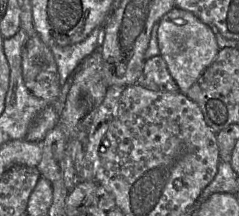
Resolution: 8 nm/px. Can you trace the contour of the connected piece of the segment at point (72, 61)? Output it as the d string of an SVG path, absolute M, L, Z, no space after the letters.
M97 27L81 43L66 47L50 47L59 72L61 86L70 79L86 57L100 49L102 35L103 27Z

